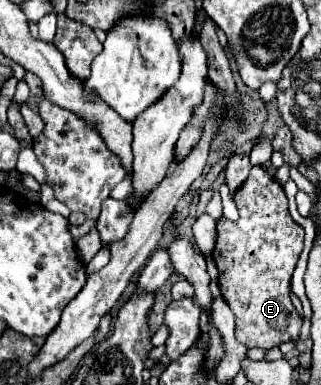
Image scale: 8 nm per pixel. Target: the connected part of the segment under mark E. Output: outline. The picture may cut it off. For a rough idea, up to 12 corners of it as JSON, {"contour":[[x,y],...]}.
{"contour":[[261,166],[217,222],[219,288],[247,348],[295,342],[303,228]]}

